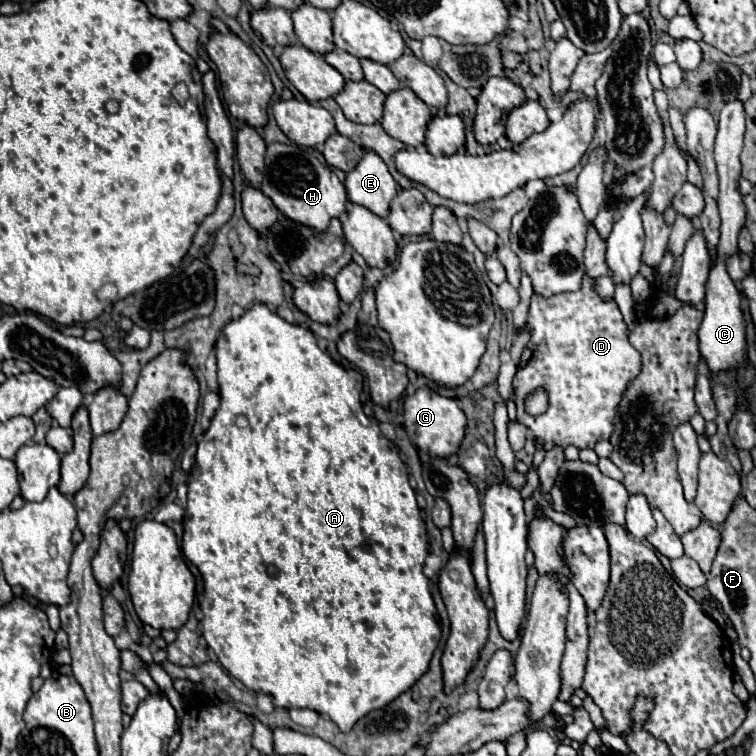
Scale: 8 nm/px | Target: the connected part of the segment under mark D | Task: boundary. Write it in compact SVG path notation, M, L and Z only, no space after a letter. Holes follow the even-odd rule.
M583 276L583 286L577 292L557 294L551 298L541 298L533 294L529 318L525 330L533 330L527 348L531 350L529 358L521 358L517 374L513 378L515 386L515 402L517 402L517 420L525 424L535 438L539 438L549 450L551 446L577 446L577 448L593 448L597 440L607 440L613 432L613 418L619 408L619 400L623 398L623 388L627 388L627 380L635 380L639 374L639 352L627 340L627 326L615 302L603 302L593 290L593 278ZM535 388L543 388L549 398L549 406L543 414L531 416L525 412L525 398L535 392Z

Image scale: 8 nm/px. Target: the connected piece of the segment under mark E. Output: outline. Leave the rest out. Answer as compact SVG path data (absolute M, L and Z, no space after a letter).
M365 150L359 164L345 176L345 190L351 202L385 218L389 202L397 192L397 182L393 180L387 164L379 160L379 154Z

